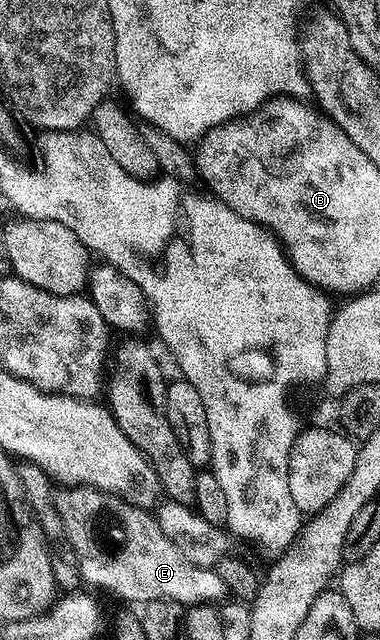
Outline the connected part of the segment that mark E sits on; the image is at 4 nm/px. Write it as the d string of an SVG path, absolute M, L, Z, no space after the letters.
M64 486L55 491L54 497L64 537L85 587L96 592L105 590L124 602L166 600L185 608L203 602L216 604L225 597L222 576L216 569L195 566L164 535L149 511L89 486Z

